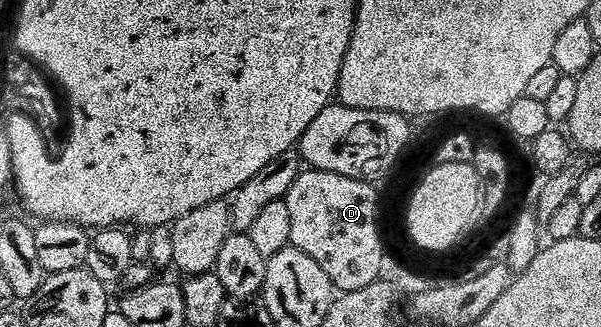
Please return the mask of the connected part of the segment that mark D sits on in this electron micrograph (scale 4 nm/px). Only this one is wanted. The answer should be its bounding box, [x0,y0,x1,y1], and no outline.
[284,168,384,294]

